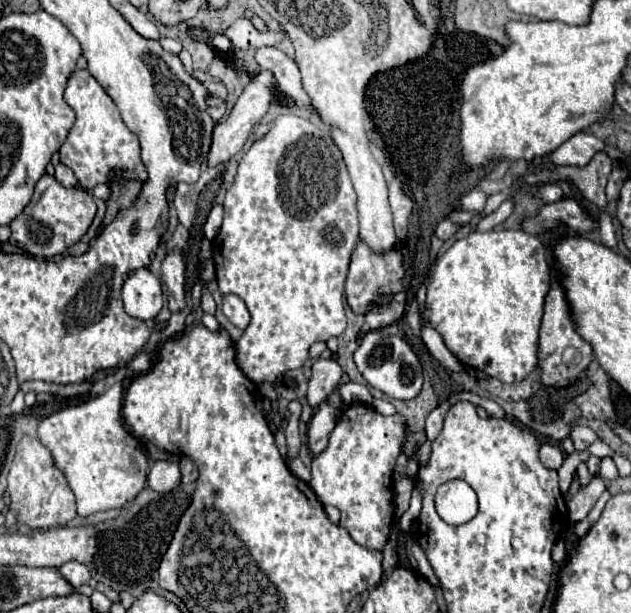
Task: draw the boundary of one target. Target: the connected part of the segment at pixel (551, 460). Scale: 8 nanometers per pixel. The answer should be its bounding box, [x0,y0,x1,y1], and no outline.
[539,437,565,471]

